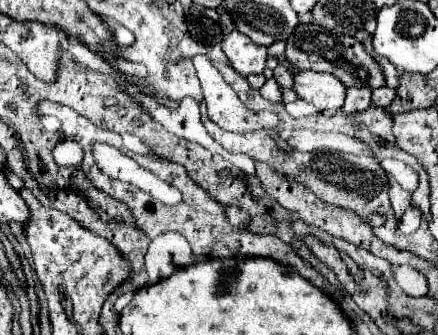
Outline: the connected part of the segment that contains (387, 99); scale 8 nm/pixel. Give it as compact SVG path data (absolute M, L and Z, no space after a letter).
M388 86L376 88L376 90L372 92L372 104L374 104L374 106L380 106L380 108L386 108L386 106L392 102L394 94L396 94L396 92L394 92L392 88L388 88Z

